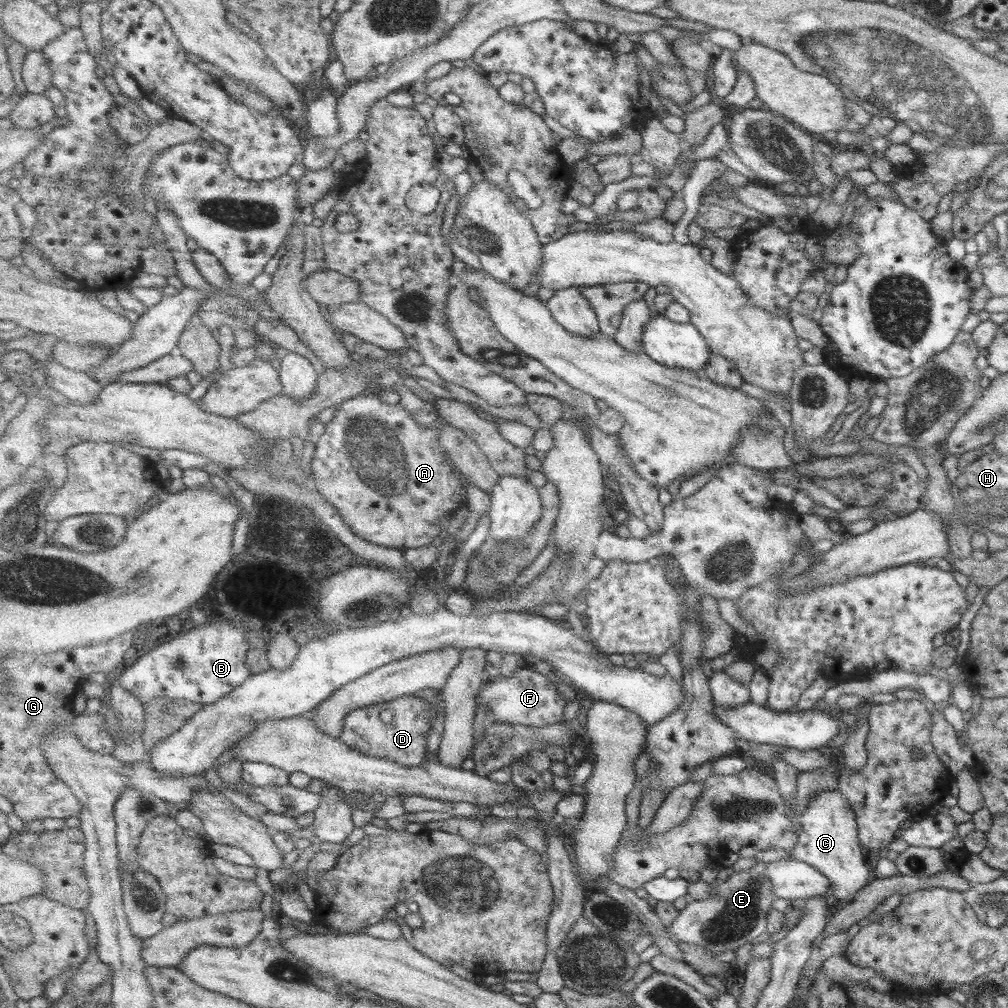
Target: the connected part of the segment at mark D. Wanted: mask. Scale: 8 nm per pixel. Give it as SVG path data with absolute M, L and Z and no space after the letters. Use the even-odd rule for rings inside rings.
M399 697L389 703L353 709L344 721L344 729L339 740L351 749L372 757L383 757L403 766L421 766L429 759L427 739L432 725L432 710L430 704L421 697ZM385 708L391 708L391 716L381 718L378 714Z

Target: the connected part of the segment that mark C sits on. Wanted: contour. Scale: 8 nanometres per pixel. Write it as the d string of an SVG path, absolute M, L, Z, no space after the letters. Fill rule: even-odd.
M837 790L819 791L806 800L797 840L789 850L797 859L816 868L829 881L829 892L841 902L851 902L854 894L873 877L861 854L853 811Z

